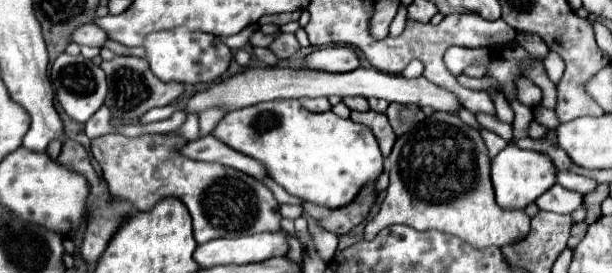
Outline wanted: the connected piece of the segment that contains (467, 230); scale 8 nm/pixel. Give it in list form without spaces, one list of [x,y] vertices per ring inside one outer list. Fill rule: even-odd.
[[[435,111],[425,117],[425,121],[397,137],[393,151],[387,157],[387,165],[387,195],[379,213],[365,227],[367,241],[395,223],[411,225],[417,231],[441,229],[443,233],[461,237],[475,247],[503,247],[525,239],[525,233],[529,233],[529,215],[523,209],[503,209],[497,205],[489,179],[491,159],[487,147],[481,135],[465,125],[459,115]],[[429,205],[433,205],[433,211],[429,211]],[[451,207],[457,207],[461,215],[451,217]]]

